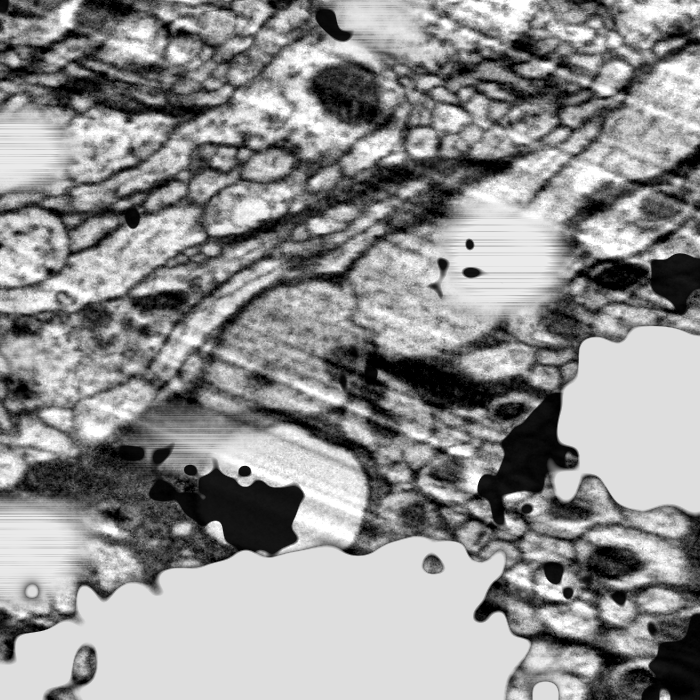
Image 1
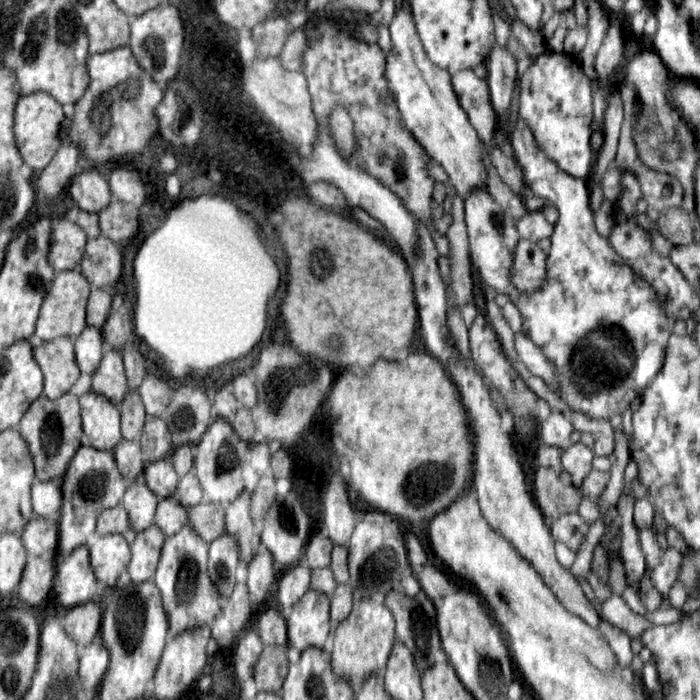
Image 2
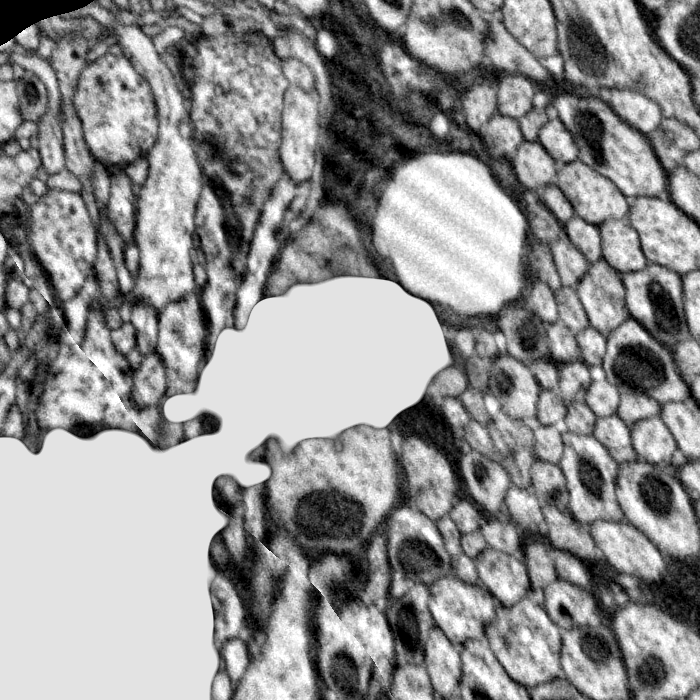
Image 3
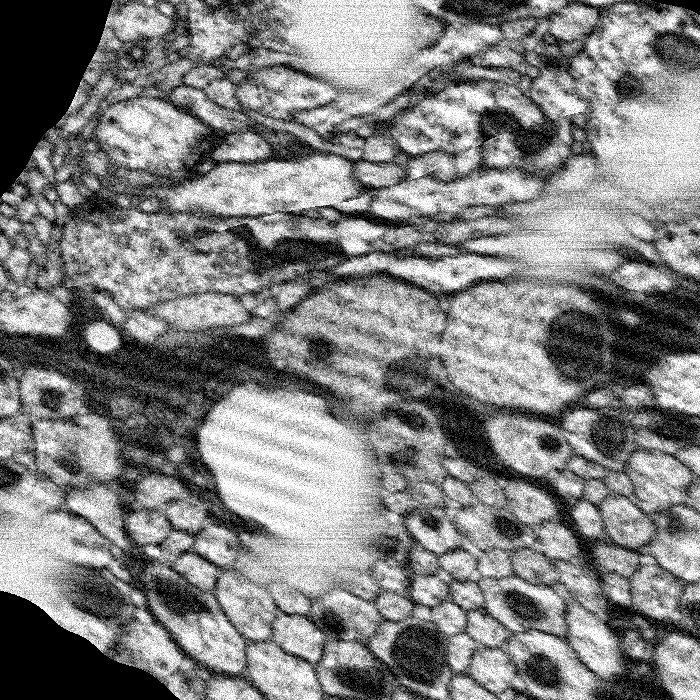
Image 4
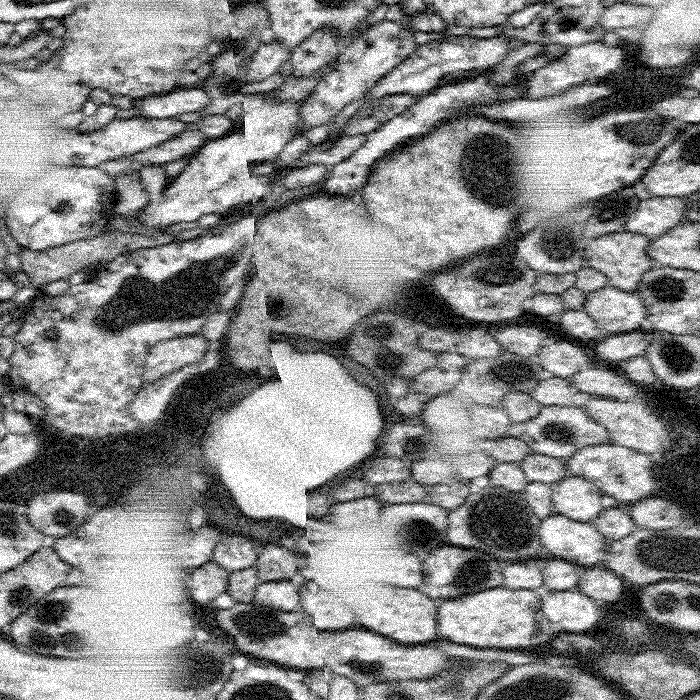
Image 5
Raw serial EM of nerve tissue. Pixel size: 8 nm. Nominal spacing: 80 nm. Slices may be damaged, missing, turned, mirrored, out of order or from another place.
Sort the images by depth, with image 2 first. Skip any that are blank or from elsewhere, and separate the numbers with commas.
2, 1, 3, 4, 5

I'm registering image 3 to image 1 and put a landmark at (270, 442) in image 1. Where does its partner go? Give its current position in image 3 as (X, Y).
(404, 248)

